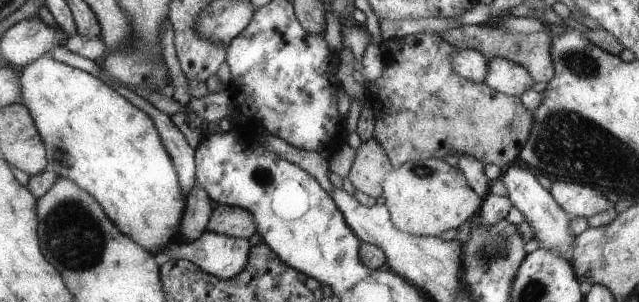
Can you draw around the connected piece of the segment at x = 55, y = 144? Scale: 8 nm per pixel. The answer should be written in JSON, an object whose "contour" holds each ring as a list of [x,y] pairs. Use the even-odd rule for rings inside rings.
{"contour":[[[42,55],[18,71],[19,103],[26,105],[32,113],[47,149],[47,162],[52,163],[56,175],[72,179],[72,183],[88,191],[103,207],[108,219],[113,220],[124,235],[135,240],[150,255],[156,257],[164,247],[172,247],[181,241],[180,223],[186,209],[184,191],[180,187],[179,172],[152,117],[120,95],[108,82],[60,63],[51,55]]]}

